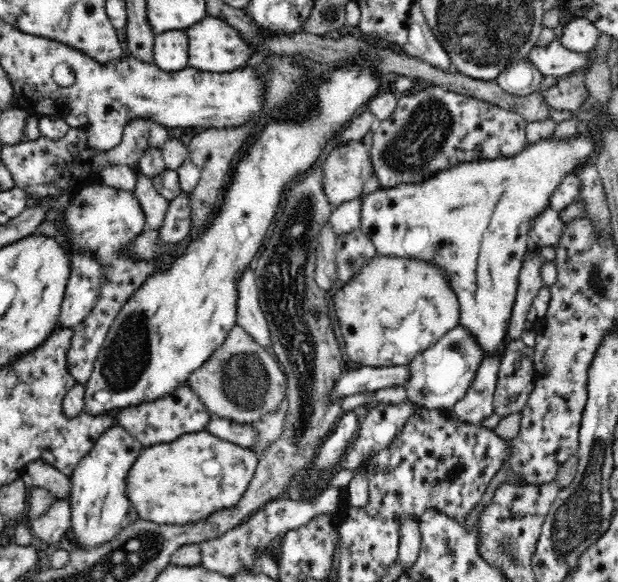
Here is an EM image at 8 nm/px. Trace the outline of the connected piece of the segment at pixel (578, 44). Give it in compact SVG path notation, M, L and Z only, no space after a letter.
M574 17L563 29L559 37L563 46L571 52L588 53L595 49L600 35L599 29L587 18Z

